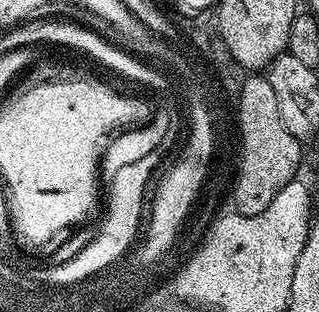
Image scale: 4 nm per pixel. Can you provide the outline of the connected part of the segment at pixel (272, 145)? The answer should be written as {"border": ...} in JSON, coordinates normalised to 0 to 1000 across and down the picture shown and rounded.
{"border":[[[787,237],[762,260],[774,282],[762,282],[762,337],[755,381],[762,381],[762,462],[774,462],[774,500],[762,500],[762,538],[749,564],[749,679],[781,673],[790,686],[818,686],[906,596],[906,583],[940,561],[937,522],[950,513],[950,474],[940,439],[906,429],[893,417],[893,391],[881,391],[881,353],[868,353],[868,301],[856,301],[856,276],[843,276],[834,240]]]}

